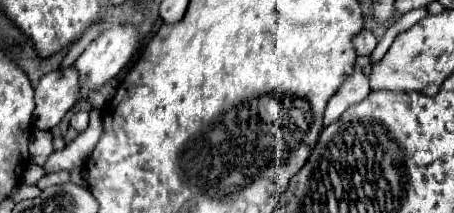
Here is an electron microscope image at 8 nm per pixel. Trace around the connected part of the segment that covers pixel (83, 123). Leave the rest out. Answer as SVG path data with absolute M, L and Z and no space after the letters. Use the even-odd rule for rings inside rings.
M88 110L76 112L76 114L70 118L70 126L72 126L76 132L84 132L84 130L88 128Z

